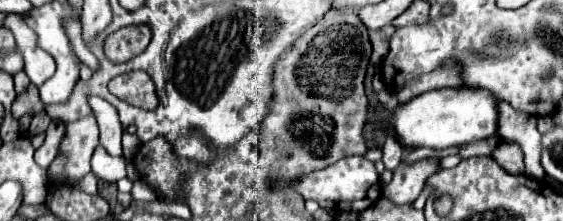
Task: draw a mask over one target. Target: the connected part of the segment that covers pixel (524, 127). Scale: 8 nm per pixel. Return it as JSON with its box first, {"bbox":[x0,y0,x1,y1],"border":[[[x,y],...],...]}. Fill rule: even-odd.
{"bbox":[497,100,545,180],"border":[[[499,100],[497,102],[497,134],[505,138],[513,138],[525,150],[525,174],[537,180],[543,180],[545,172],[539,164],[541,154],[541,134],[537,130],[535,116],[523,114],[515,110],[511,104]]]}

